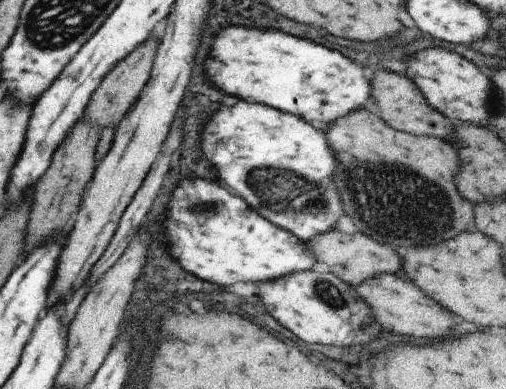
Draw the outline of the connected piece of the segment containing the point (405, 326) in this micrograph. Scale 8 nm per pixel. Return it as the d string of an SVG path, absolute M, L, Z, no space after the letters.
M379 273L372 276L371 279L361 281L360 284L354 286L357 297L359 297L374 313L375 320L381 328L386 331L394 331L398 335L406 335L406 337L442 337L448 333L448 329L452 327L452 321L448 317L448 313L434 303L432 299L424 297L424 293L420 293L420 289L416 289L414 284L402 277L400 274Z

